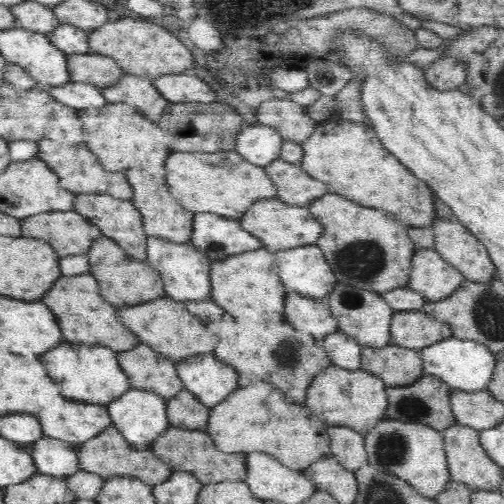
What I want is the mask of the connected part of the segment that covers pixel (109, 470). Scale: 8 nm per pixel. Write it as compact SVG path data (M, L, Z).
M113 425L90 441L80 444L78 461L82 471L105 478L125 475L126 477L139 478L142 482L148 482L152 486L164 482L174 472L161 459L158 459L150 448L138 450L132 447Z

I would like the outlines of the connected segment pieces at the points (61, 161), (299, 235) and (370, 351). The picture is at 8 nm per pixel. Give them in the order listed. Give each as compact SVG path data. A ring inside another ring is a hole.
M40 140L38 146L40 146L38 158L44 160L60 176L60 186L62 188L66 188L70 192L76 192L76 194L82 194L82 192L110 194L110 196L122 198L122 200L128 200L132 196L132 186L126 182L124 174L120 174L120 172L108 174L106 170L102 170L102 166L98 164L96 156L88 148L84 148L82 144L72 146L72 148L64 148L64 146L54 144L50 140Z
M277 196L256 201L237 221L242 229L256 235L263 242L263 247L273 253L315 244L324 234L324 227L312 216L308 206L292 206L282 202Z
M392 344L382 348L363 346L359 368L380 377L388 387L411 385L424 374L418 350Z

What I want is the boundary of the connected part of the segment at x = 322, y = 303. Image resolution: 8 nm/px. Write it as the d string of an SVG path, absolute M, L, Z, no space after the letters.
M287 291L284 312L285 320L296 330L311 334L319 341L327 334L339 330L338 321L331 313L330 305L326 300Z

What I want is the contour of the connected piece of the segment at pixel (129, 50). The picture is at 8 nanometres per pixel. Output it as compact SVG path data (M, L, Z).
M122 18L118 22L105 22L92 30L88 44L90 53L114 58L124 74L154 80L166 74L184 73L188 66L192 68L191 50L171 32L166 32L160 26L148 24L145 20Z

